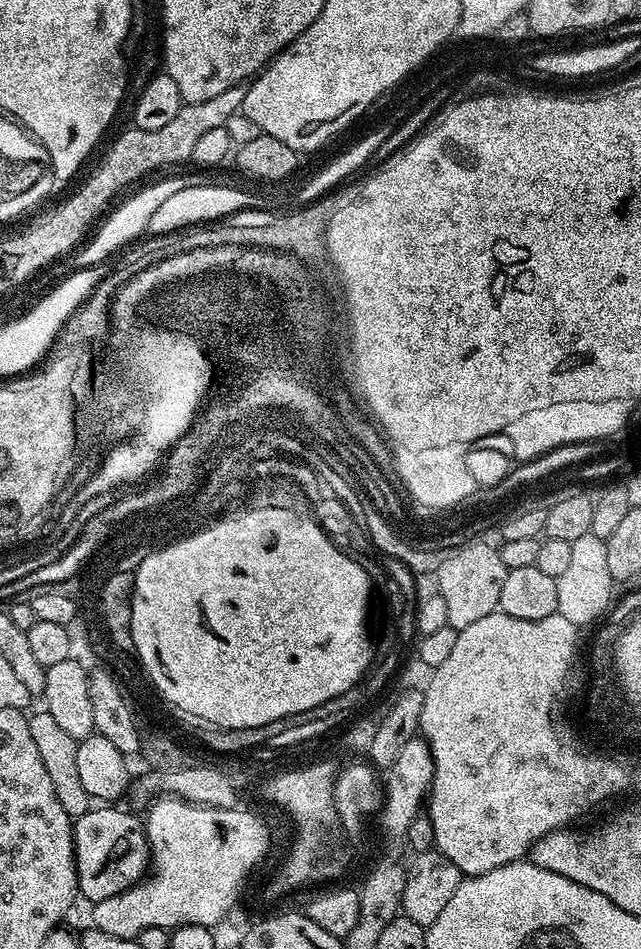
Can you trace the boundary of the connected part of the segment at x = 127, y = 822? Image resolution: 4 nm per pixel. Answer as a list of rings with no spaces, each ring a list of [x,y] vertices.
[[[93,806],[86,814],[75,817],[72,826],[78,892],[88,902],[114,898],[114,894],[133,888],[150,868],[143,819],[116,807],[120,806]]]

